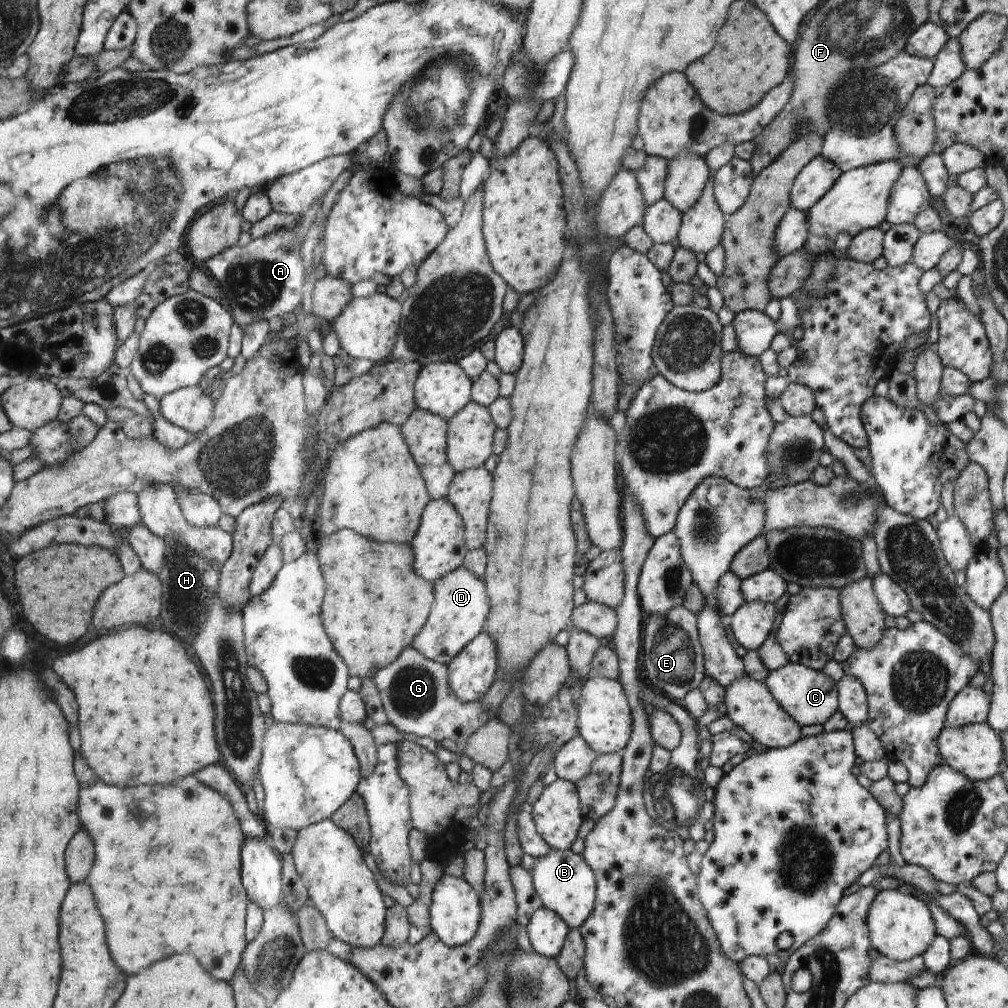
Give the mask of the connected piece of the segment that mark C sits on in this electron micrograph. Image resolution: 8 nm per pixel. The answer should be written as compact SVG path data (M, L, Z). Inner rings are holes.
M786 663L782 668L768 673L766 686L773 693L773 697L801 726L810 724L824 724L836 710L839 698L836 698L834 680L813 667L803 664Z

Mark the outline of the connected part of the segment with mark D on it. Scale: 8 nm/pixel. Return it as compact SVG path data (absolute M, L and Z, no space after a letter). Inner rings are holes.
M463 566L446 574L446 577L433 581L434 602L426 624L414 638L412 646L421 651L426 658L442 664L450 664L454 657L460 656L473 638L483 631L486 617L491 609L485 581L473 571Z

